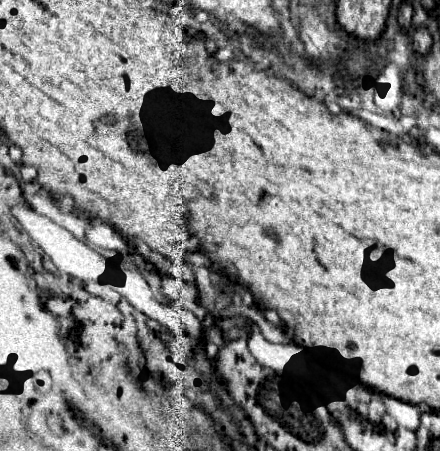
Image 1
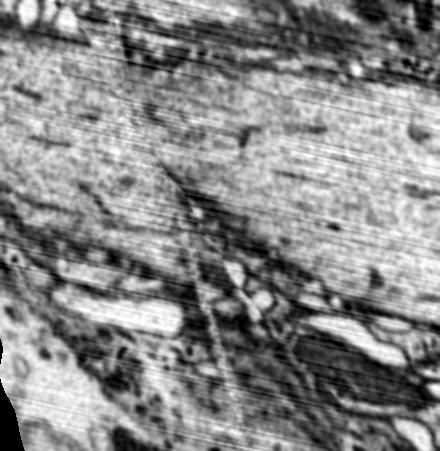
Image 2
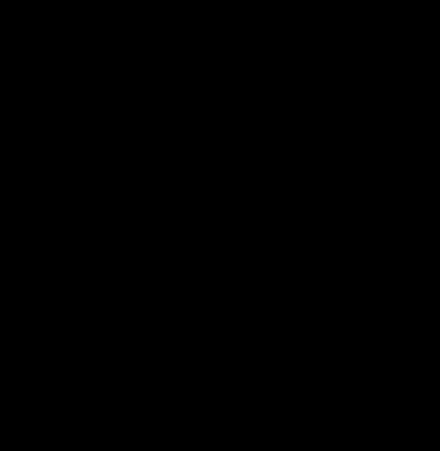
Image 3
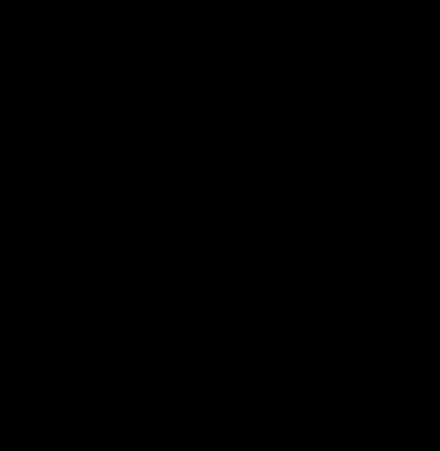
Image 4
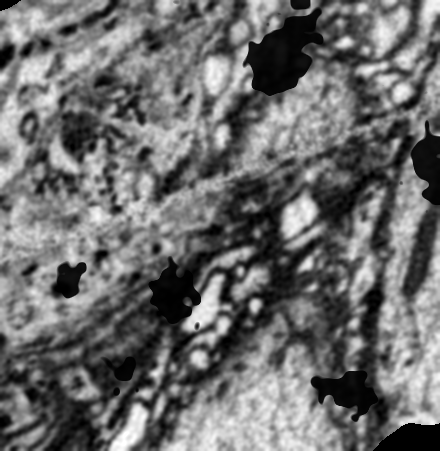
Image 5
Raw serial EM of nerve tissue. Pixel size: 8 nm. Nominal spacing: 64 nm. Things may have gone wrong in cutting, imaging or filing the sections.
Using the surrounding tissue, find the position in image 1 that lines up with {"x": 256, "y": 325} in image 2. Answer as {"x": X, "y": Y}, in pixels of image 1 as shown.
{"x": 221, "y": 314}

